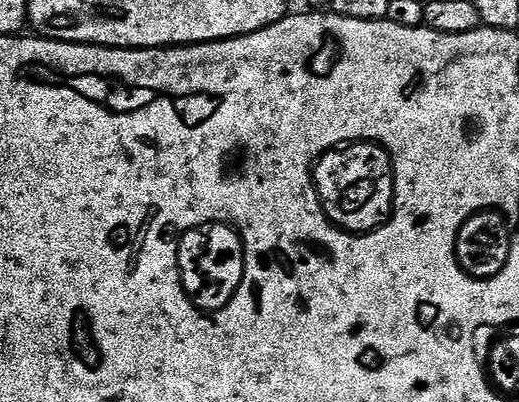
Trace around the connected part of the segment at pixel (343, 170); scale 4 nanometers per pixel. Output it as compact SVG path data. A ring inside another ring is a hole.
M344 139L318 156L312 166L312 176L316 195L324 203L321 213L331 225L345 229L354 241L378 237L380 227L398 217L398 161L394 161L394 149L386 141Z

